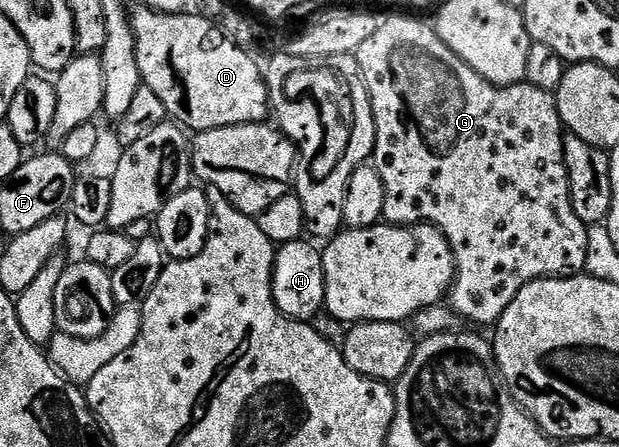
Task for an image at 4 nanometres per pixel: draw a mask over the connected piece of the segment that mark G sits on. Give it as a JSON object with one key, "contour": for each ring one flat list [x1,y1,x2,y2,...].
{"contour":[[384,17,379,23,377,32,373,32,373,36,369,36,369,40,365,40,365,44,361,44,361,48,354,53,355,59,359,62,359,70,363,73,365,80,365,88,369,92,369,100,371,101,371,111,373,112,373,120,375,121,375,153,373,155,373,165,375,171,381,176,381,181,385,184,385,208,383,209,384,219,392,226,418,226,426,224,435,226,445,235,447,243,451,245,451,251,455,257,455,280,451,284,449,291,449,303,467,322,476,322,479,326,494,327,500,316,505,312,505,308,509,308,509,304,513,304,513,296,517,296,517,292,521,292,521,288,525,288,525,284,536,282,538,278,569,278,572,276,582,275,585,271,585,240,587,239,588,226,579,219,577,212,573,212,573,204,571,203,571,193,569,192,569,176,567,169,563,163,563,135,565,127,559,109,555,103,555,95,552,91,542,90,541,88,533,88,527,81,518,82,512,86,495,86,489,80,485,80,477,72,473,72,473,68,469,68,469,64,465,64,447,45,440,40,438,34,430,25,427,26,423,22,418,22,415,18,386,18]]}

